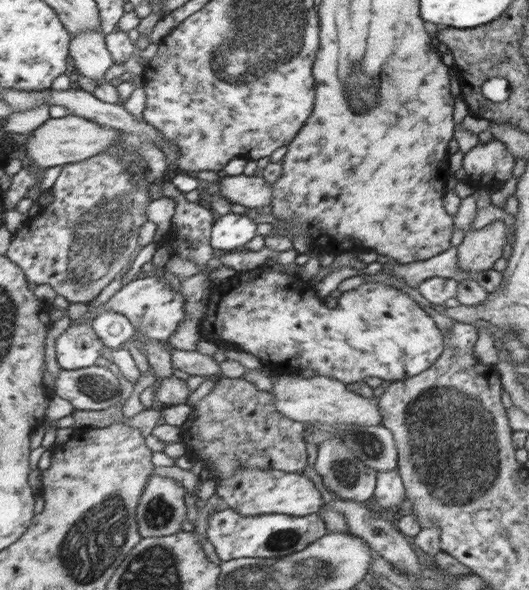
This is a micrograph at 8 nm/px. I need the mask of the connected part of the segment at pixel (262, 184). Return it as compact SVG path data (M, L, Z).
M257 172L252 176L225 176L219 179L216 188L231 203L246 208L260 208L271 203L271 186Z

